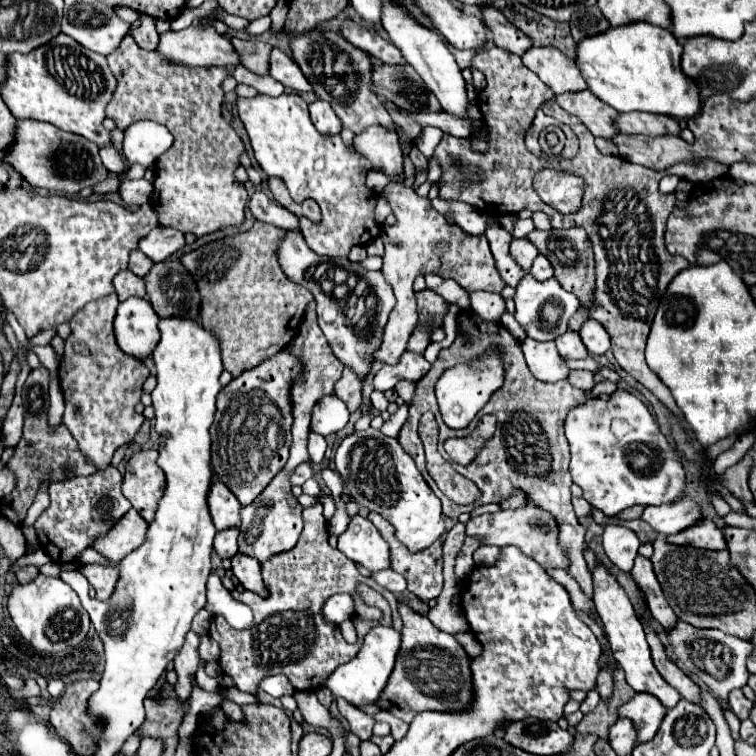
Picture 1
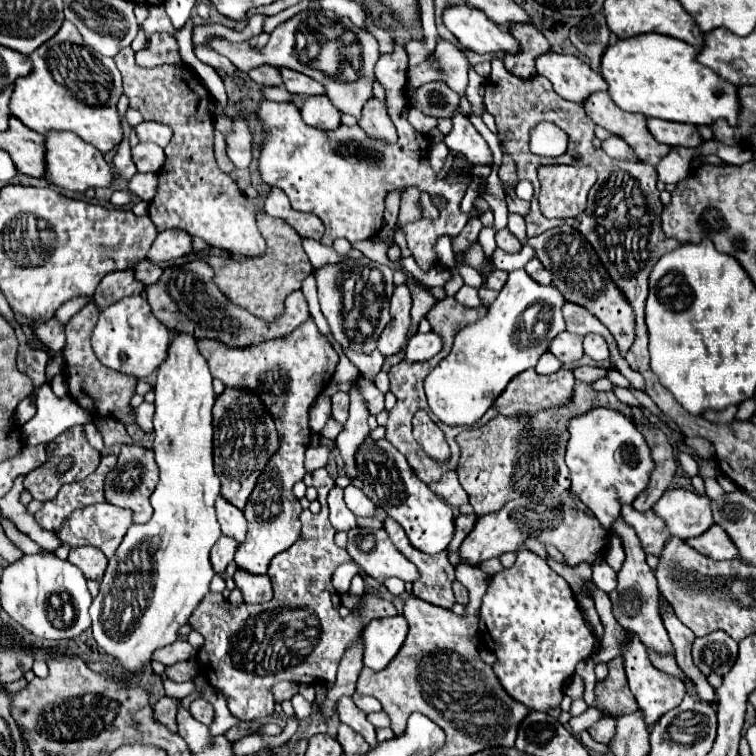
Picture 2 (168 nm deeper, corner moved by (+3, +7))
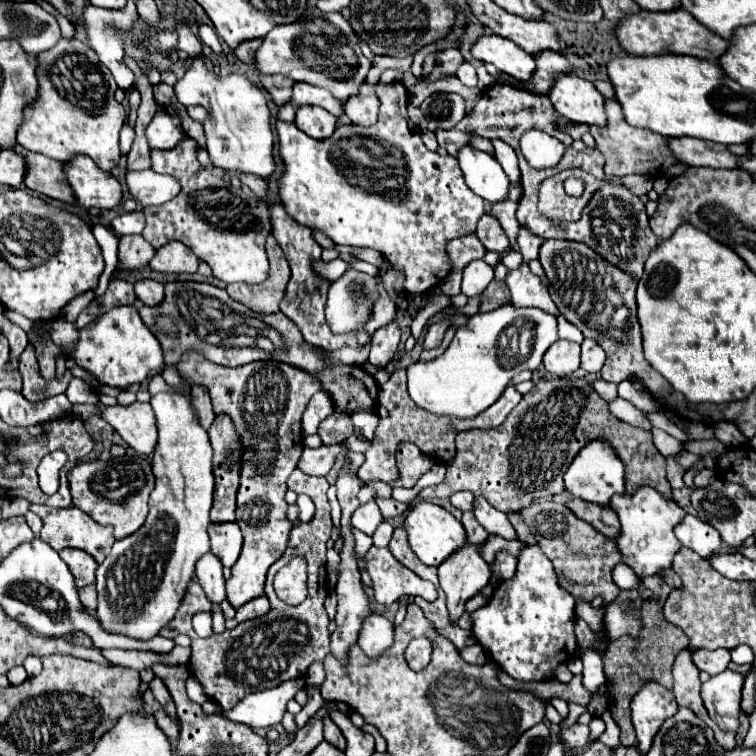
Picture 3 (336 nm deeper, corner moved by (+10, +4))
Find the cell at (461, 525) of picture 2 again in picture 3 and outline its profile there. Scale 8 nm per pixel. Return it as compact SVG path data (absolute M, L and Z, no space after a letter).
M464 512L462 514L462 524L466 526L464 530L468 532L468 542L486 542L486 538L488 538L488 532L478 524L478 520L474 518L474 514L472 512Z

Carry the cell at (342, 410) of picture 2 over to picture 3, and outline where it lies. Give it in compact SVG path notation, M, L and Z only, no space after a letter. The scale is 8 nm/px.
M332 414L320 422L318 434L322 438L322 444L338 444L354 434L354 424L348 414Z

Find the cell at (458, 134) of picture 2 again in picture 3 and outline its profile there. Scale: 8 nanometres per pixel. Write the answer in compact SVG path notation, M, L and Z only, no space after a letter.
M462 146L460 154L456 156L460 168L464 172L466 184L482 196L486 202L502 202L508 194L508 176L504 174L502 166L486 152L480 152L472 146Z

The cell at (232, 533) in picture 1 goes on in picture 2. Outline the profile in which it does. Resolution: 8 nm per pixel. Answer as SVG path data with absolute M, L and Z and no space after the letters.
M225 535L213 545L213 549L211 549L211 565L213 565L213 571L217 575L225 573L227 565L233 561L235 549L237 549L237 543L233 543L233 539L227 539Z

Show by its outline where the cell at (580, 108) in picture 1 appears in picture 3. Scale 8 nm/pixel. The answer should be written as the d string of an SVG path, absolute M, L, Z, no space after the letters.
M606 100L604 104L608 122L606 126L590 126L590 134L596 138L598 150L606 158L604 172L608 176L628 176L628 174L646 174L652 178L664 176L670 166L674 166L678 160L666 146L666 138L660 134L652 134L650 130L640 130L634 126L628 126L628 122L622 116L620 104L616 100Z

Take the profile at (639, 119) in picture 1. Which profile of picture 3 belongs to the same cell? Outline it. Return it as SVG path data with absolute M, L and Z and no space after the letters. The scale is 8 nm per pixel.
M668 138L672 154L678 162L688 166L714 166L714 168L738 168L736 156L716 142L704 142L698 138Z

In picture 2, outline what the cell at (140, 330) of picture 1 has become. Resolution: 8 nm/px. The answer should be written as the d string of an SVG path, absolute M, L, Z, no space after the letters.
M141 295L123 297L121 301L103 309L91 335L91 347L105 367L137 379L149 377L167 359L169 343L171 335L167 335L165 327L155 323L155 317L147 307L147 299Z

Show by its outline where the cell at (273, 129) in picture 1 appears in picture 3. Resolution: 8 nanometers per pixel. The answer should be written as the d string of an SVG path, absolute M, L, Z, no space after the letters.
M401 82L374 85L380 100L378 124L370 130L340 126L326 140L308 138L294 122L276 120L278 150L284 164L284 172L278 180L278 194L284 210L312 232L322 232L336 244L352 244L374 248L388 256L398 268L404 268L406 282L404 292L426 294L436 288L450 272L446 256L446 242L458 236L472 234L476 222L486 214L486 204L464 182L458 160L452 156L440 156L424 146L420 128L410 120L406 110L406 92Z

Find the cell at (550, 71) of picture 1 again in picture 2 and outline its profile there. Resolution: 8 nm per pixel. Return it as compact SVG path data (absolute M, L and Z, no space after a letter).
M553 51L541 55L537 59L537 73L551 81L555 93L579 105L583 105L591 93L607 89L605 79L573 55L559 55Z

